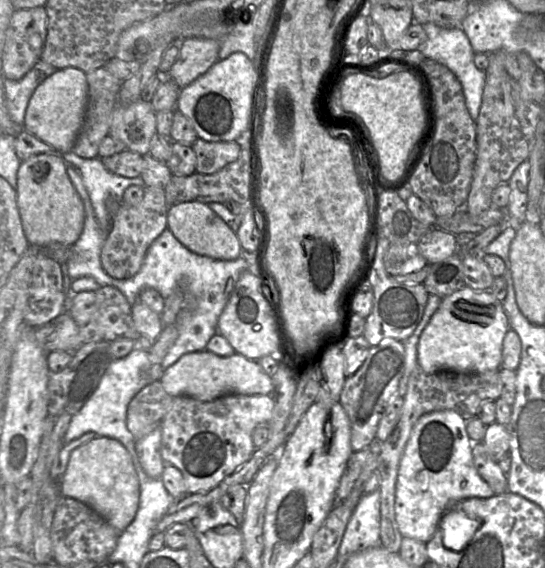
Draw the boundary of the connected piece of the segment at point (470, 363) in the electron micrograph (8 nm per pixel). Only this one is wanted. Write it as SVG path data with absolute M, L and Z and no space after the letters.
M468 286L442 298L437 310L422 331L417 345L417 363L428 374L439 371L483 373L501 368L502 343L510 329L502 302L489 290L475 291Z

